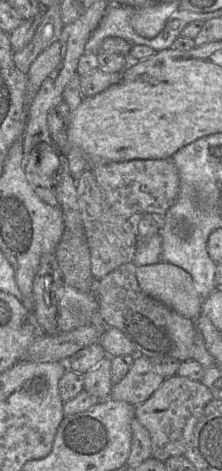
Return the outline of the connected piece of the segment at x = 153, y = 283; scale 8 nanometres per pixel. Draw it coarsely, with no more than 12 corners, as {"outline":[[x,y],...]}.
{"outline":[[158,262],[137,267],[141,289],[195,320],[202,299],[192,276]]}

